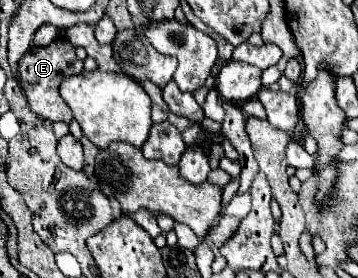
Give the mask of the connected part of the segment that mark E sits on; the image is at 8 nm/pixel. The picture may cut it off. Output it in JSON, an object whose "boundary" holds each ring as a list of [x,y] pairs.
{"boundary":[[[60,36],[58,40],[54,40],[48,46],[40,46],[40,48],[30,48],[30,52],[26,52],[26,56],[20,58],[18,62],[18,74],[20,74],[20,88],[28,100],[28,108],[42,120],[46,122],[72,122],[72,112],[68,108],[68,104],[60,98],[58,94],[58,84],[66,78],[66,76],[76,76],[84,70],[82,60],[78,60],[74,46]]]}

